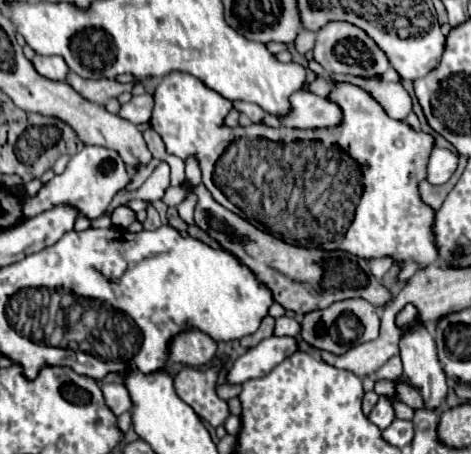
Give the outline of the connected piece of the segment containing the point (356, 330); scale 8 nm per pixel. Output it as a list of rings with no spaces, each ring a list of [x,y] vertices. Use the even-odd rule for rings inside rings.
[[[345,299],[329,305],[327,309],[315,309],[303,315],[299,337],[311,345],[315,351],[329,351],[335,355],[343,355],[351,349],[351,345],[361,345],[379,335],[379,313],[365,299]]]

